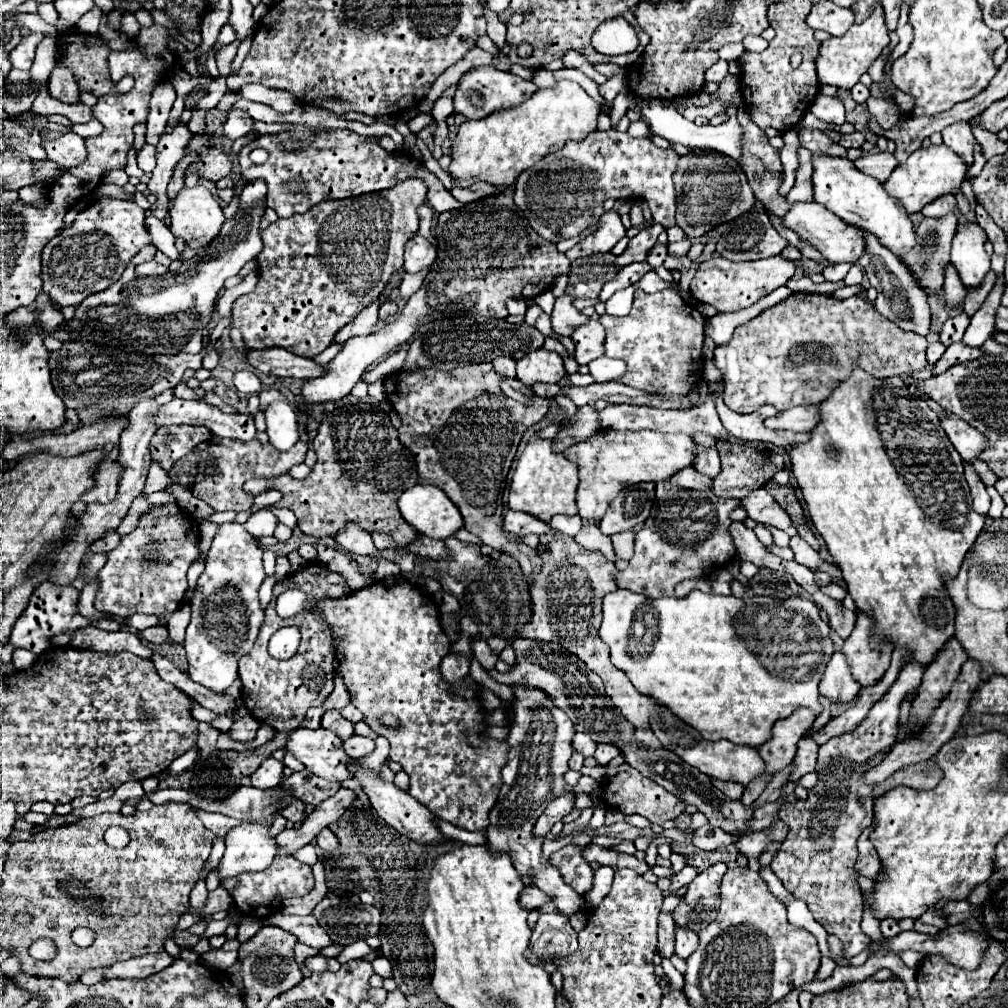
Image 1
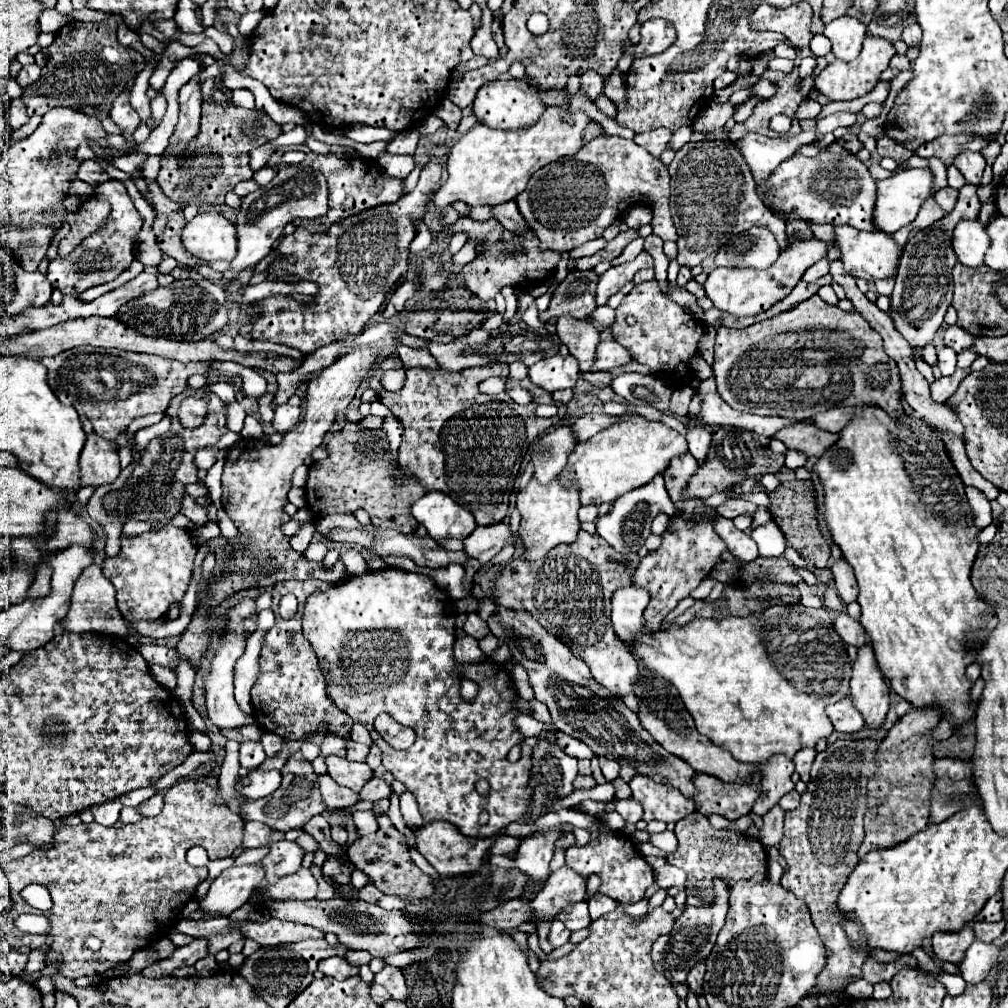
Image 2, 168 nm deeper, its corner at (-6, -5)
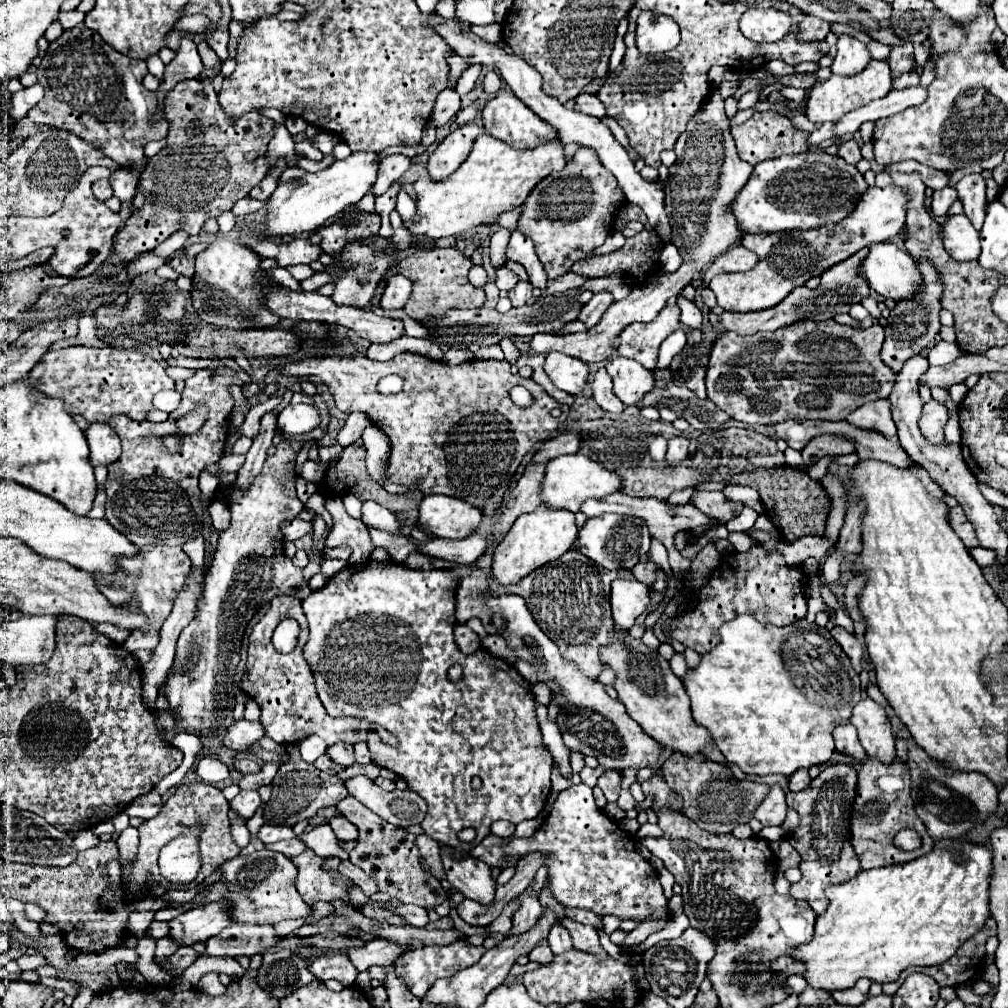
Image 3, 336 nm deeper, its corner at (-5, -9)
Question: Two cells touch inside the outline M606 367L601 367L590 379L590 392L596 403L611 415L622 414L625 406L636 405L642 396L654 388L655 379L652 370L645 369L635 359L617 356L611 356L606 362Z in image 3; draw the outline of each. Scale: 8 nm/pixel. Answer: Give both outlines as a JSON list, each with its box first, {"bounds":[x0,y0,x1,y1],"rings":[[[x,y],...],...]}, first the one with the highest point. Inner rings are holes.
[{"bounds":[605,354,655,406],"rings":[[[615,354],[605,366],[612,378],[614,393],[625,406],[636,405],[655,386],[652,370],[645,369],[635,359]]]},{"bounds":[589,367,625,415],"rings":[[[601,367],[595,372],[593,378],[589,381],[590,392],[596,403],[611,415],[622,414],[625,409],[624,403],[618,399],[614,393],[613,381],[606,368]]]}]

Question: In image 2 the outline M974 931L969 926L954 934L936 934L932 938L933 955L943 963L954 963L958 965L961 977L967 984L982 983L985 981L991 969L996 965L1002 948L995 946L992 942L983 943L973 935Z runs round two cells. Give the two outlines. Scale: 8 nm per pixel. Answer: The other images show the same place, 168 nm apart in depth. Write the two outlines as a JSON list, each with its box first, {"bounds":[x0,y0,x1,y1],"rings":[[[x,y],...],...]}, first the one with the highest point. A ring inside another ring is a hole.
[{"bounds":[932,926,974,966],"rings":[[[969,926],[954,934],[936,934],[932,938],[933,955],[943,963],[954,963],[956,966],[963,961],[965,952],[969,950],[973,940],[974,931]]]},{"bounds":[958,938,1002,984],"rings":[[[977,938],[974,939],[969,950],[965,952],[963,961],[958,964],[961,977],[967,984],[982,983],[996,965],[1001,951],[1002,948],[992,942],[983,943]]]}]

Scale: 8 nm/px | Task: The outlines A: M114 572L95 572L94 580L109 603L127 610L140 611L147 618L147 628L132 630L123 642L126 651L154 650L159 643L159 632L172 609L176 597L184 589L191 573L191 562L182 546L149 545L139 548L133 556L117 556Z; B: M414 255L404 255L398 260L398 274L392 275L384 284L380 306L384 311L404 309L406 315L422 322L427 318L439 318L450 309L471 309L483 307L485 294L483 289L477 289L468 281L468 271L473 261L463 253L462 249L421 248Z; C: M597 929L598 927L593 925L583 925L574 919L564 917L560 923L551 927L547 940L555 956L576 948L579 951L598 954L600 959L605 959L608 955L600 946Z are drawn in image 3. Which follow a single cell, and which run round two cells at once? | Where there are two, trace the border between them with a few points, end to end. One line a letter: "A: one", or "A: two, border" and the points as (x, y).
A: one
B: two, border (398, 274), (403, 274), (412, 286), (412, 290), (403, 308)
C: two, border (559, 924), (569, 935), (573, 947)

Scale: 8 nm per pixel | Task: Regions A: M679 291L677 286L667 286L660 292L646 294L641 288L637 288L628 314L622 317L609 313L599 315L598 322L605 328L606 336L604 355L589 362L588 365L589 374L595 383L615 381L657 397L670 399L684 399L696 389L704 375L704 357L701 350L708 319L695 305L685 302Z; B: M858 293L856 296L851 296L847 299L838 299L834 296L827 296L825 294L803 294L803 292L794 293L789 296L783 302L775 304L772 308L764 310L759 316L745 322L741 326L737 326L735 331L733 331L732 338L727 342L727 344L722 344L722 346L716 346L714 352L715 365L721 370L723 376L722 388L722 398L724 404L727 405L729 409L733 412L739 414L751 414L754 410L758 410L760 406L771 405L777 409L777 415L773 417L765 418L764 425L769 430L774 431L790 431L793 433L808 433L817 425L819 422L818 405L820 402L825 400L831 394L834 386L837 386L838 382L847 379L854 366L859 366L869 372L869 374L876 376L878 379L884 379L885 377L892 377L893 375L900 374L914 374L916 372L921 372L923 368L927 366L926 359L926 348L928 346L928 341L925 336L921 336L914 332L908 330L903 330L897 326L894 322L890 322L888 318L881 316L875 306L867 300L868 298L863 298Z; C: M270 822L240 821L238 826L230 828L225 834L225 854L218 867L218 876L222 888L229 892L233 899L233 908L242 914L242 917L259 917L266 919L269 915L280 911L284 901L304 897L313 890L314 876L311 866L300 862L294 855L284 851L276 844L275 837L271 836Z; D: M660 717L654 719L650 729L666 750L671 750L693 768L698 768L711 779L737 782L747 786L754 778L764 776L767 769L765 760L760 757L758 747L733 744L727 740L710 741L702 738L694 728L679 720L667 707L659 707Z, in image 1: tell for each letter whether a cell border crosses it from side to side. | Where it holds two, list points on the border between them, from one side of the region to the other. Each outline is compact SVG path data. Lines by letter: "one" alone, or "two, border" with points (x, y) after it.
A: two, border (603, 355), (619, 358), (625, 364), (625, 370), (619, 377), (613, 380)
B: two, border (817, 405), (799, 404), (778, 411)
C: two, border (277, 846), (272, 861), (263, 869), (244, 871), (237, 875), (220, 879)
D: one

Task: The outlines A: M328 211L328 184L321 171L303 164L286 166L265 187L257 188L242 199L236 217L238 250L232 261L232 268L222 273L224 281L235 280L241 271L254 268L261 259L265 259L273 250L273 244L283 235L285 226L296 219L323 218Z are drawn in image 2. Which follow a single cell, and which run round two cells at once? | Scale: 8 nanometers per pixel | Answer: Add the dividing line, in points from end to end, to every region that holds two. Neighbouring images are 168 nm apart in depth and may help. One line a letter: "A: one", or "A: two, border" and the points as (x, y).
A: one

